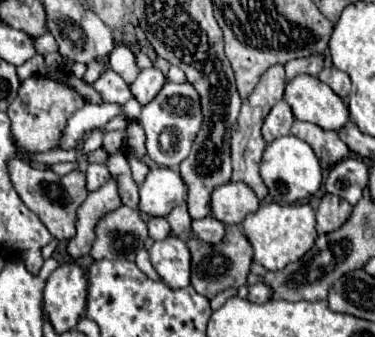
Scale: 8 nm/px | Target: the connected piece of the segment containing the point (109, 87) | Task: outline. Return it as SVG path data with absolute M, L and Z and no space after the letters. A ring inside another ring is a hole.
M106 70L92 86L96 86L96 90L100 90L104 102L124 104L132 98L132 92L130 92L128 84L114 70Z

